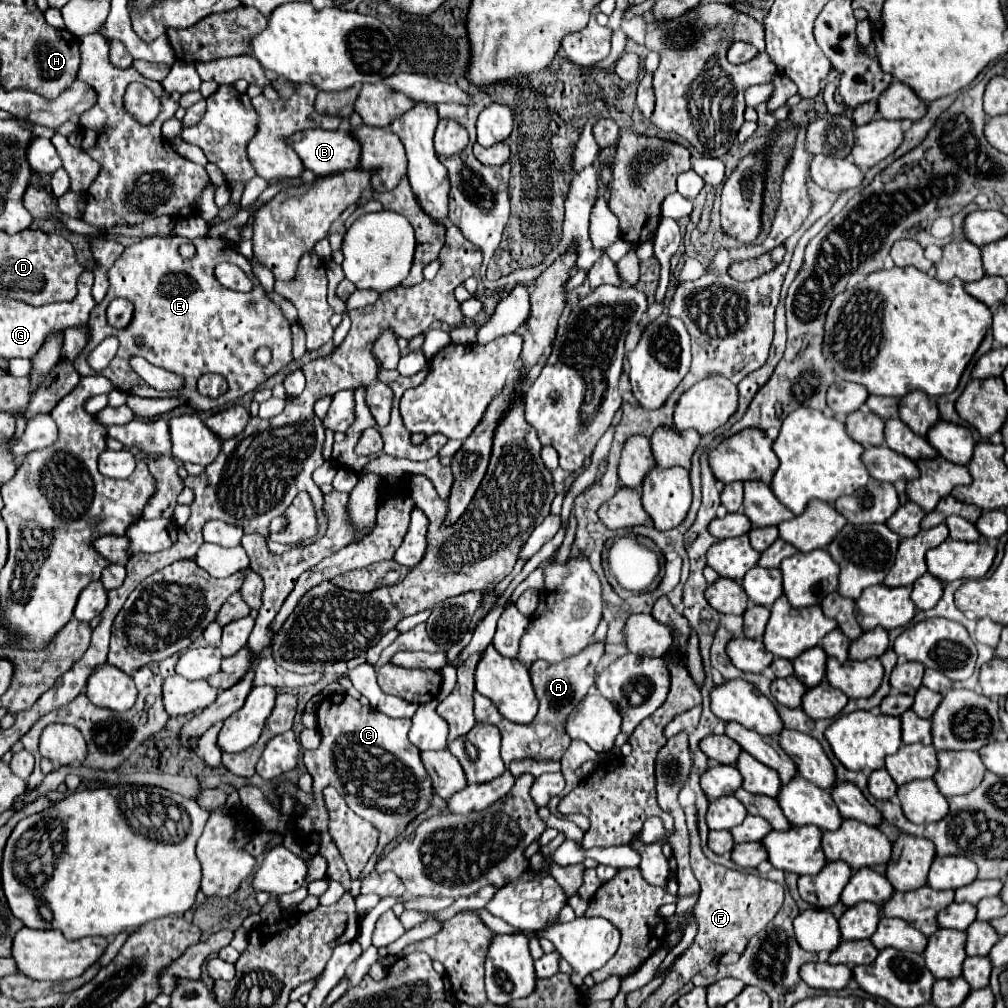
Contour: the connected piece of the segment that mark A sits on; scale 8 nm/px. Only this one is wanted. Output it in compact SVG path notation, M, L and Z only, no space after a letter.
M591 643L581 653L569 659L563 659L561 663L545 663L545 661L533 663L529 673L531 673L535 695L539 699L539 711L537 711L537 717L527 725L513 723L499 715L491 699L487 699L475 690L473 698L476 722L499 727L502 735L501 757L505 765L511 763L513 759L525 759L525 757L551 759L551 761L561 759L561 755L571 743L569 735L565 735L565 719L569 711L573 711L579 699L585 697L589 687L595 683L595 667L601 657L603 657L603 643Z

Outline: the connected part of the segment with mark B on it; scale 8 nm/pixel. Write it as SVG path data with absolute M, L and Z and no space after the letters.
M307 129L289 135L287 143L301 157L305 169L315 175L333 175L359 165L359 143L349 131Z

